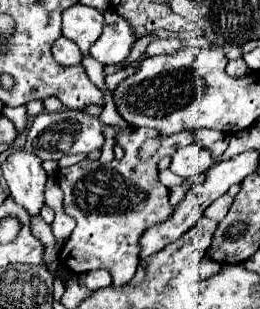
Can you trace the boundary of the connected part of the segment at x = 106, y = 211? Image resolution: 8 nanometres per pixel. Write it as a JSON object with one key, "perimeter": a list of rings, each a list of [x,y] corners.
{"perimeter":[[[114,126],[114,132],[114,140],[124,150],[122,160],[112,160],[108,164],[82,160],[74,166],[58,170],[58,184],[64,192],[64,212],[76,220],[76,230],[60,250],[60,264],[74,274],[104,268],[112,274],[112,282],[122,286],[134,276],[140,262],[140,236],[148,228],[168,220],[172,214],[172,206],[168,204],[168,188],[158,178],[158,160],[171,157],[180,146],[188,146],[196,138],[192,132],[180,132],[164,138],[158,154],[146,162],[140,162],[136,156],[140,144],[150,136],[158,136],[160,132],[134,126]]]}

